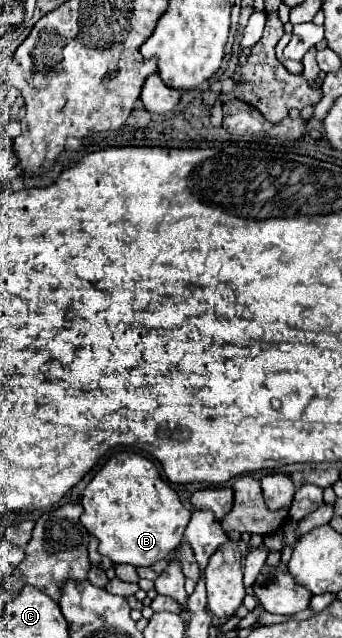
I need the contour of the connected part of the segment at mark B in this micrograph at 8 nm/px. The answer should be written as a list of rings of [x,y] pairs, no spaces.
[[[116,452],[92,482],[86,486],[82,496],[84,514],[80,522],[86,530],[98,538],[98,552],[108,556],[114,564],[132,564],[132,566],[152,566],[154,562],[170,556],[180,544],[184,528],[190,522],[190,510],[186,510],[178,498],[178,494],[162,480],[158,468],[148,458],[136,452]]]

